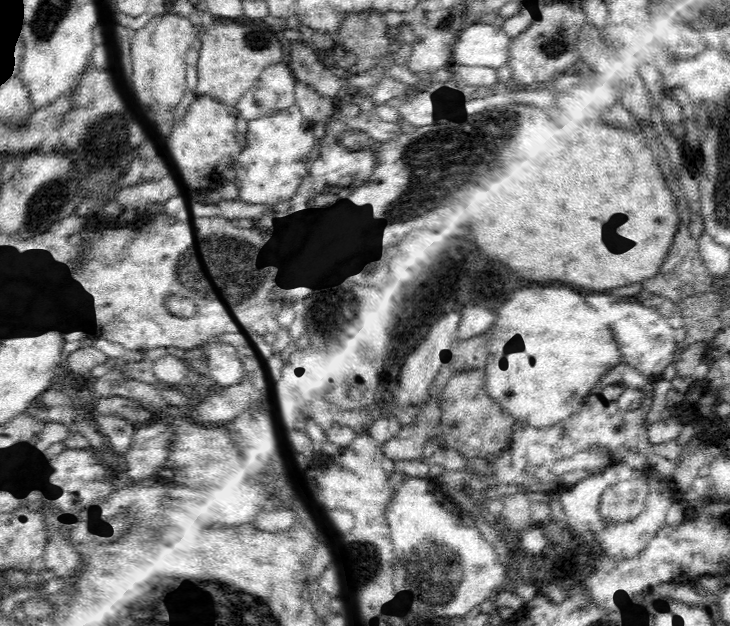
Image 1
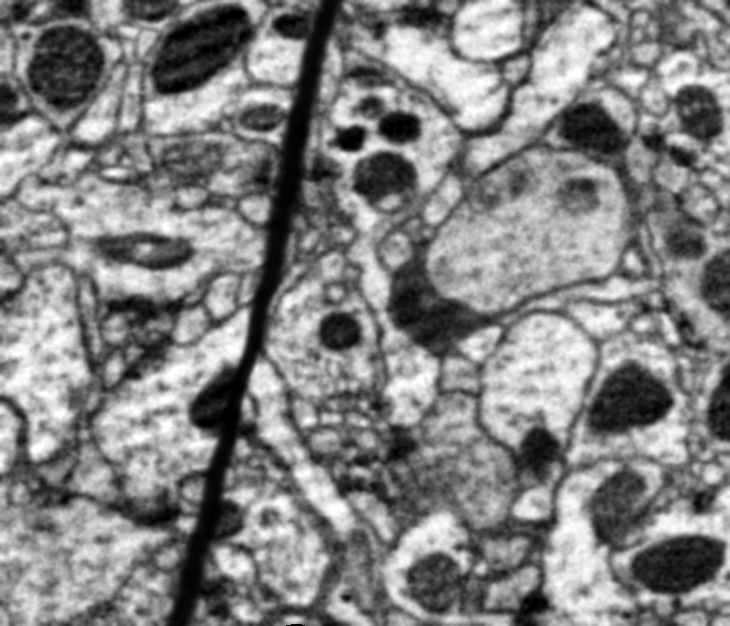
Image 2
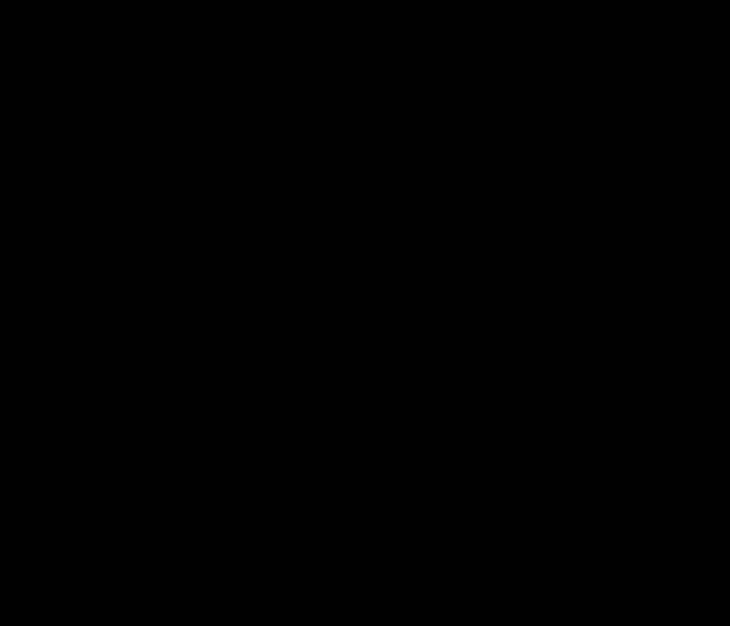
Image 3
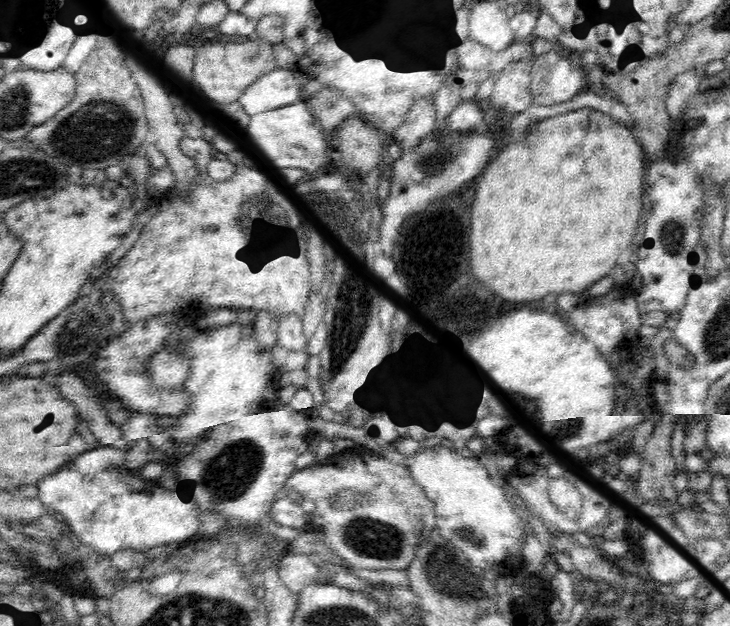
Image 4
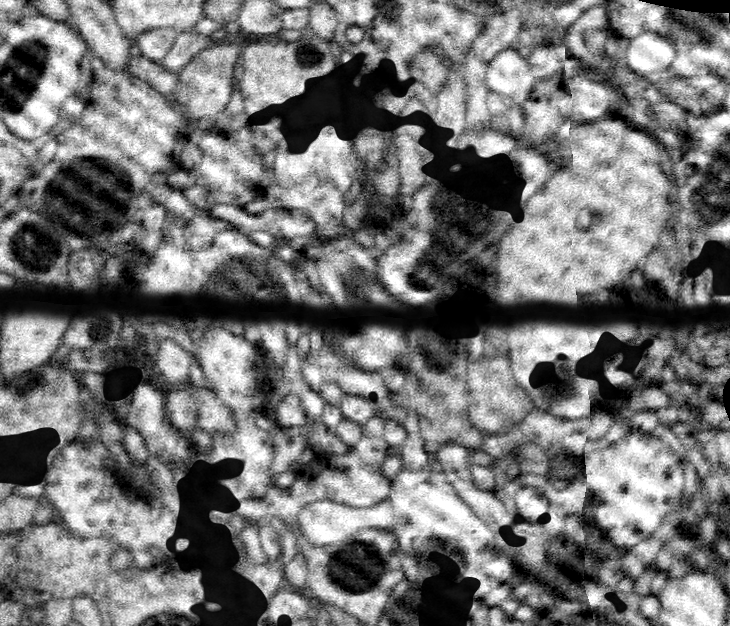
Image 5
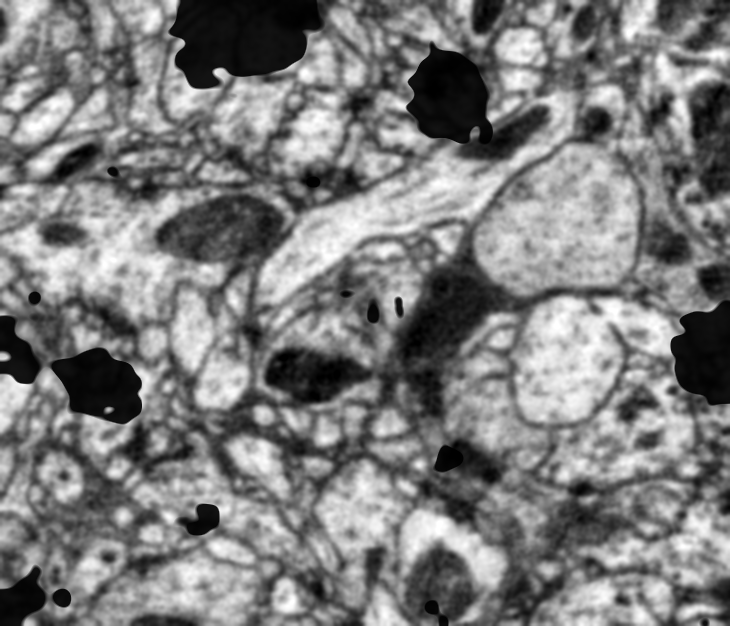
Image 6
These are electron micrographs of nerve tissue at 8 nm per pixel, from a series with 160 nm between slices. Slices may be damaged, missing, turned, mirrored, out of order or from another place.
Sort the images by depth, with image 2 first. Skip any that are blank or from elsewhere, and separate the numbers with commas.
2, 6, 1, 5, 4

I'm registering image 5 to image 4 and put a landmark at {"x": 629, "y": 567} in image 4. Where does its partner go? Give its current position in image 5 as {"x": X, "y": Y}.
{"x": 590, "y": 534}

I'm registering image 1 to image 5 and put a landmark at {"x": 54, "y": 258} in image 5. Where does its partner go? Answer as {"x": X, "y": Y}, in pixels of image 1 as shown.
{"x": 51, "y": 233}

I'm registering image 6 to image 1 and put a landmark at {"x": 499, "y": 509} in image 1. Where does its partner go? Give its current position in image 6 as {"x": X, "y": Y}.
{"x": 517, "y": 510}

